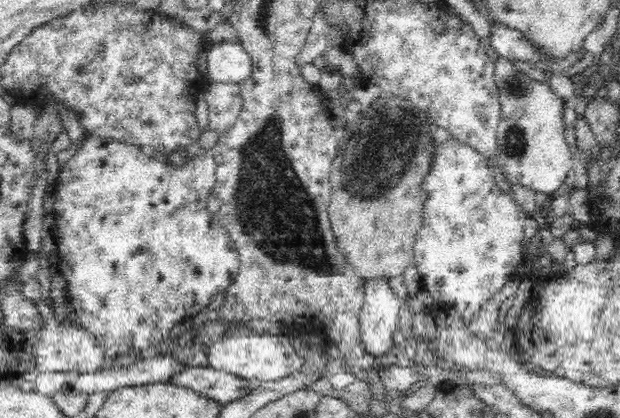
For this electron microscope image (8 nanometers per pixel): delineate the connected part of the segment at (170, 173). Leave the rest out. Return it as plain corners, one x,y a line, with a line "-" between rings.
86,135
76,154
61,164
56,180
55,203
52,211
58,237
57,269
66,278
67,290
71,297
71,304
77,313
79,327
93,334
106,357
132,356
134,353
140,353
143,348
150,348
150,344
170,339
168,333
178,321
189,319
198,311
207,311
206,307
212,301
212,297
220,291
226,291
238,275
241,263
235,241
228,235
229,231
220,227
221,224
217,223
217,220
212,222
212,215
208,211
208,195
213,194
217,182
217,167
213,150
201,149
195,157
187,158
183,165
175,166
169,161
162,163
162,161
147,157
142,153
141,147
134,144
101,135

